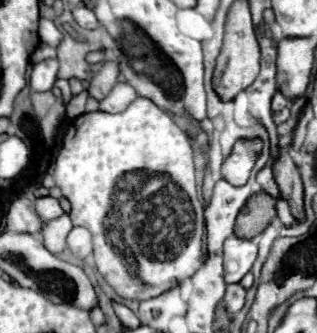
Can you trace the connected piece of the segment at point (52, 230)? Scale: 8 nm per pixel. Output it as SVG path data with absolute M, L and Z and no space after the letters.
M64 213L62 217L46 223L42 227L42 239L44 239L44 247L50 251L50 253L60 253L62 249L66 249L66 237L72 229L72 221L70 217Z

